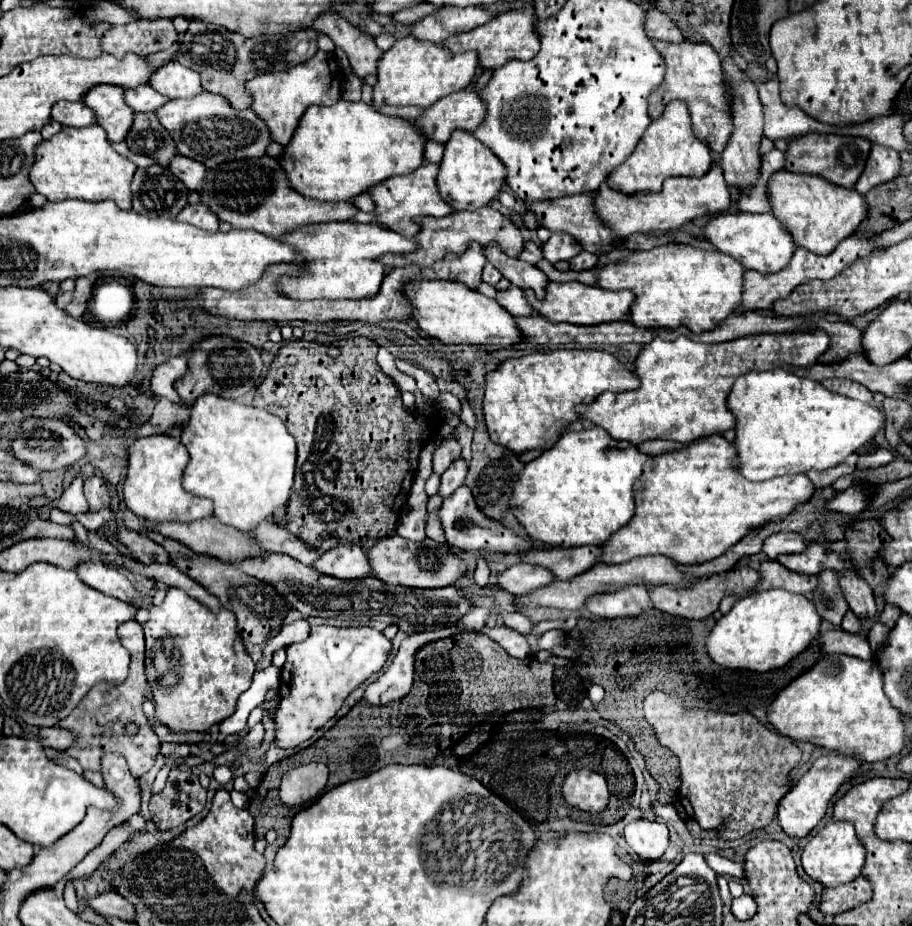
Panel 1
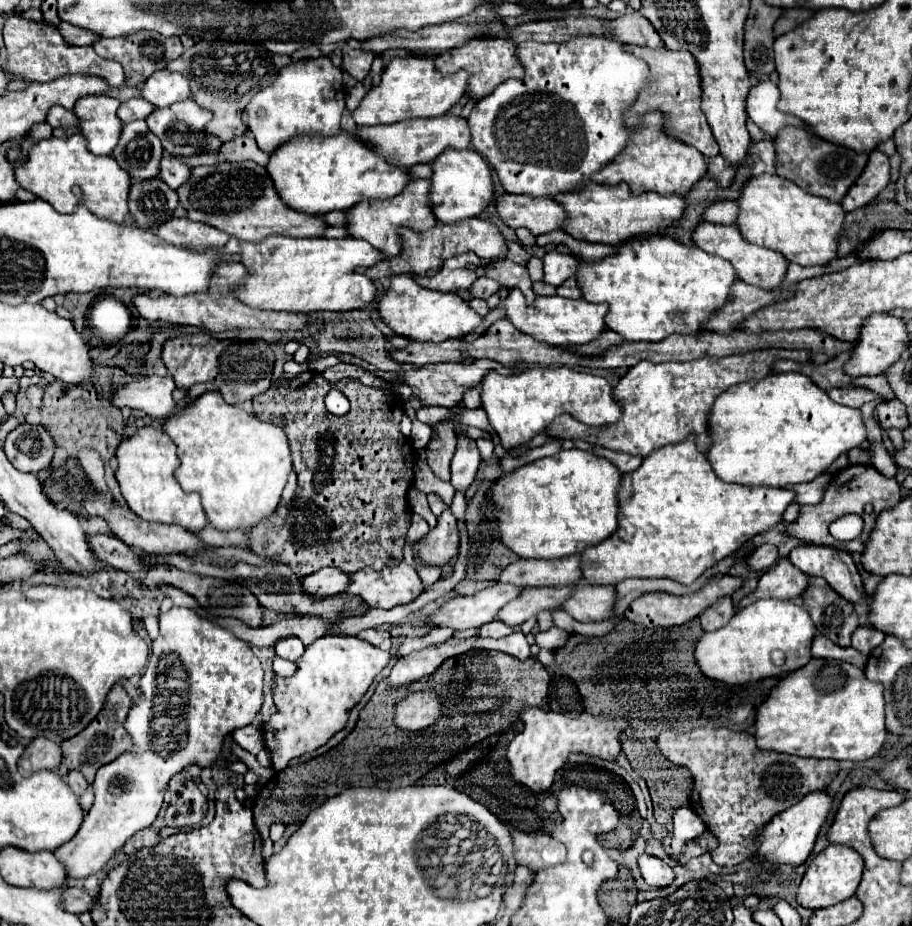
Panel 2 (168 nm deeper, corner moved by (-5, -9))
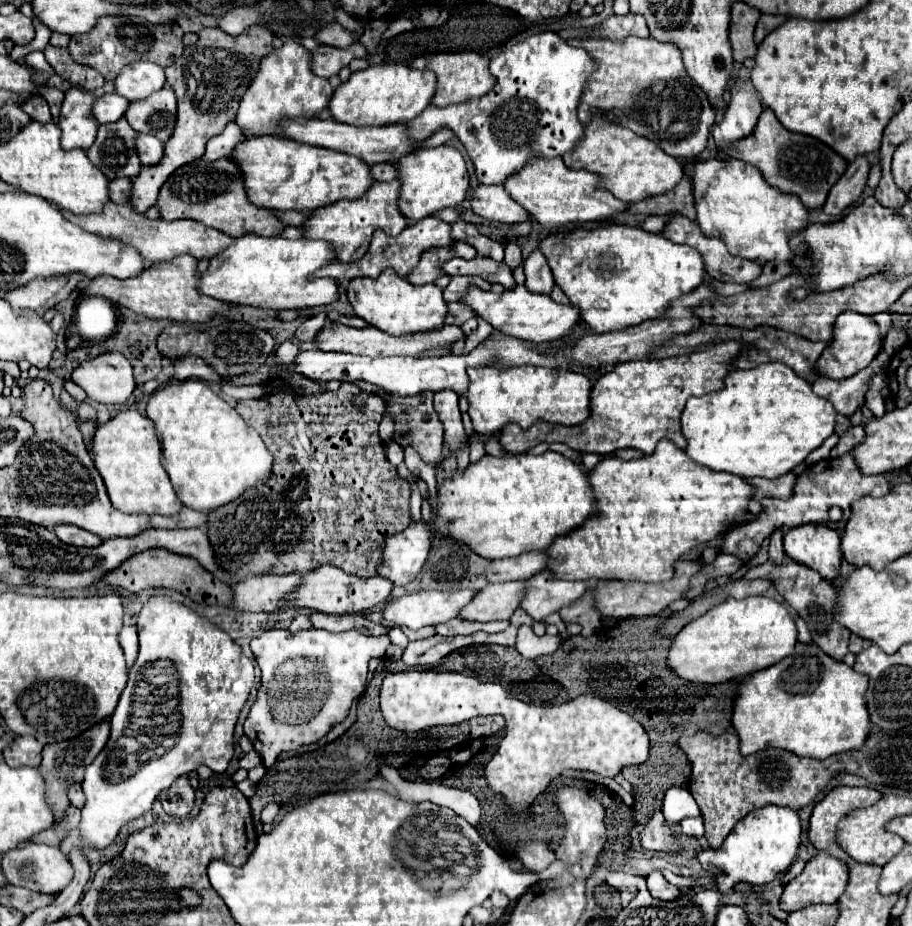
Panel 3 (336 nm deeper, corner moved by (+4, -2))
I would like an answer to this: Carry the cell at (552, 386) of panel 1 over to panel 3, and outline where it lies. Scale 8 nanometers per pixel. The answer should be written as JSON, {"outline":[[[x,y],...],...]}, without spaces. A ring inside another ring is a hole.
{"outline":[[[481,366],[467,368],[467,374],[471,380],[467,390],[469,416],[479,434],[495,434],[509,422],[517,422],[523,430],[533,426],[535,420],[575,426],[591,416],[591,382],[581,372],[543,366],[517,366],[507,370]]]}

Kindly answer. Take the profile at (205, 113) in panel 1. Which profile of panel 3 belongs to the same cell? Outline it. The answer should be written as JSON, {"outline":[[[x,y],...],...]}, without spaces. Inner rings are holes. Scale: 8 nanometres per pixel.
{"outline":[[[163,88],[151,94],[151,98],[131,102],[125,118],[135,130],[167,142],[173,136],[173,126],[167,124],[167,114],[169,118],[175,118],[177,114],[177,96],[171,88]]]}

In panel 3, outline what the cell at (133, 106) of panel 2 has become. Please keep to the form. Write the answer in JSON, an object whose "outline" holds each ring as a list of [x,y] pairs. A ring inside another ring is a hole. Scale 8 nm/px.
{"outline":[[[113,92],[113,94],[103,94],[101,98],[97,98],[93,114],[97,122],[107,124],[107,122],[117,122],[125,114],[127,108],[129,108],[129,100]]]}

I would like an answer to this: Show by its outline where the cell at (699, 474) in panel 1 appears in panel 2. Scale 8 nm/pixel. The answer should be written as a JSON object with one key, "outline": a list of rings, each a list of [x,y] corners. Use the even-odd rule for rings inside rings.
{"outline":[[[692,437],[688,441],[680,441],[676,445],[664,445],[650,453],[642,461],[642,465],[634,473],[624,473],[624,481],[620,481],[620,521],[616,533],[602,541],[600,545],[592,545],[592,549],[584,549],[580,555],[584,557],[582,577],[590,585],[616,585],[626,577],[640,579],[672,579],[682,585],[690,585],[714,563],[730,557],[738,547],[750,541],[754,535],[768,531],[778,521],[782,521],[782,513],[792,503],[794,493],[776,487],[748,487],[748,485],[732,485],[724,483],[712,471],[704,453],[698,451]]]}

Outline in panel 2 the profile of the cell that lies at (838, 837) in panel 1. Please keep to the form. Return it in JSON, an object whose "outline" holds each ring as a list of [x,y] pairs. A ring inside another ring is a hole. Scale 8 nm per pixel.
{"outline":[[[828,845],[808,865],[806,875],[804,875],[804,879],[802,879],[800,887],[798,887],[796,899],[798,899],[798,903],[802,907],[808,907],[808,909],[830,907],[830,905],[836,905],[836,903],[840,903],[844,899],[850,899],[856,893],[858,885],[860,885],[862,869],[864,869],[864,861],[854,849],[844,847],[844,845]]]}

